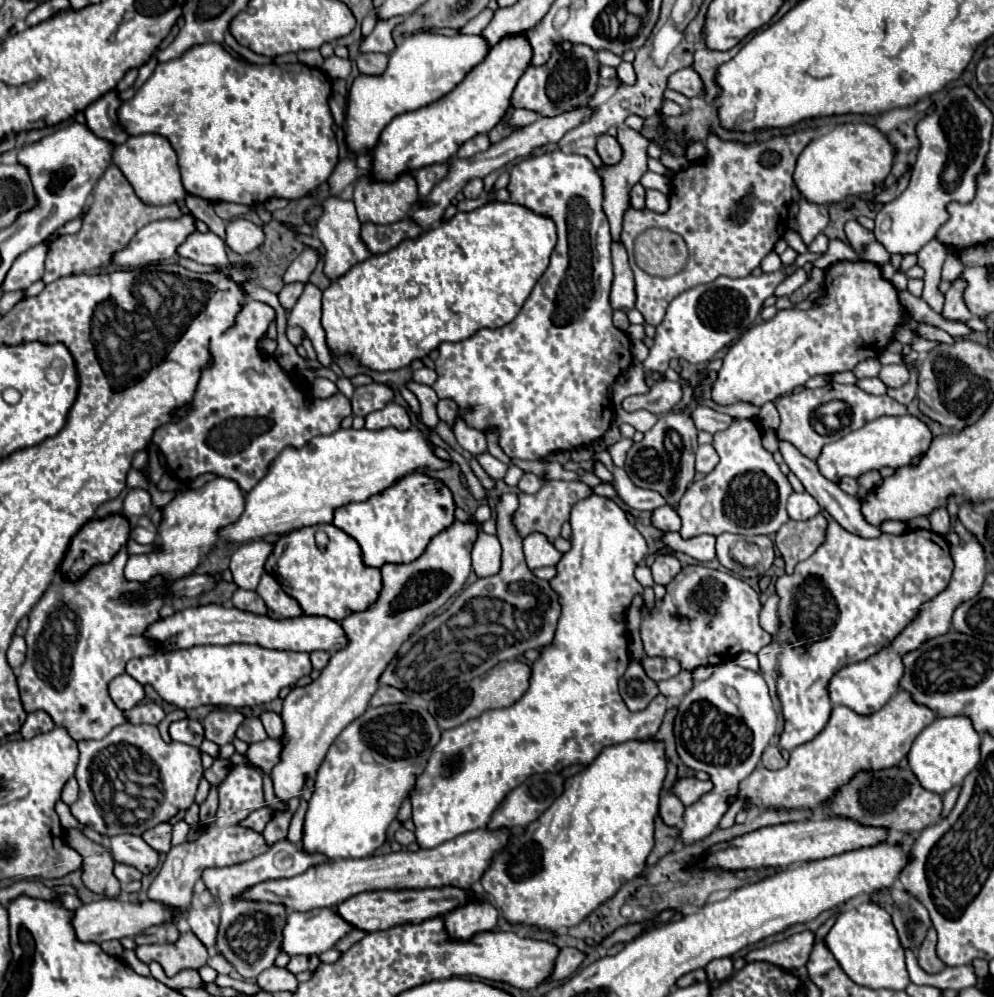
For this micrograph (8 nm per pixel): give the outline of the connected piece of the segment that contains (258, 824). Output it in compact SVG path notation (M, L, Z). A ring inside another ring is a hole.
M264 806L264 808L260 808L260 810L254 810L246 820L240 822L240 826L252 828L254 832L264 832L264 828L266 828L270 816L272 816L272 810L270 810L268 806Z

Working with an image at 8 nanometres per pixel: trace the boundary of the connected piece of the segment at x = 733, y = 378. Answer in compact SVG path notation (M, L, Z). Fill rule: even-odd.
M840 260L826 268L824 296L816 298L816 306L810 310L778 310L774 318L752 326L744 336L734 342L724 356L724 364L718 370L718 378L712 386L712 400L718 404L734 404L740 400L762 406L782 394L804 386L808 378L816 374L836 374L854 370L854 366L868 358L878 358L894 340L894 330L906 320L906 308L898 298L896 286L882 276L882 268L868 260Z

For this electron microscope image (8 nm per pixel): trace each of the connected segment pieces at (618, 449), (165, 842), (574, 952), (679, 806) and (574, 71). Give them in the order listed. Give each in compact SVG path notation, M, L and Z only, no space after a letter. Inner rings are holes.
M622 438L620 442L616 442L614 446L610 446L608 448L608 452L612 454L612 460L614 460L614 464L616 466L622 466L622 458L626 456L626 452L630 450L630 446L634 444L634 440L632 438Z
M164 822L156 828L150 828L144 832L144 842L148 842L156 852L168 852L170 850L170 836L172 836L172 824Z
M562 948L560 956L556 958L554 974L548 980L566 980L566 978L570 978L578 970L578 966L584 962L584 958L586 958L586 954L578 948Z
M664 794L660 798L660 818L666 826L680 826L684 816L684 804L674 794Z
M574 46L572 56L574 60L568 60L564 54L554 52L552 58L544 66L530 66L514 88L512 106L536 110L542 116L556 116L570 108L588 104L598 84L598 72L594 66L594 50L588 46Z

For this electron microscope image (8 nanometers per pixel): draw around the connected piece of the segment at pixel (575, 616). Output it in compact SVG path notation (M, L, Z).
M590 494L572 506L570 524L572 548L556 564L558 574L554 580L550 580L562 604L556 638L548 648L542 650L542 658L532 664L530 688L518 702L508 708L486 710L478 718L442 732L442 740L434 746L426 770L420 774L410 796L412 820L420 848L434 848L464 832L484 828L504 796L522 784L528 776L544 774L546 770L560 772L570 764L590 764L602 748L632 738L652 738L662 724L666 696L658 694L656 700L648 704L648 708L630 712L618 692L618 678L624 674L624 666L630 660L622 612L632 602L632 598L644 590L634 578L634 568L648 554L646 540L626 520L624 510L614 500L602 498L598 494Z

